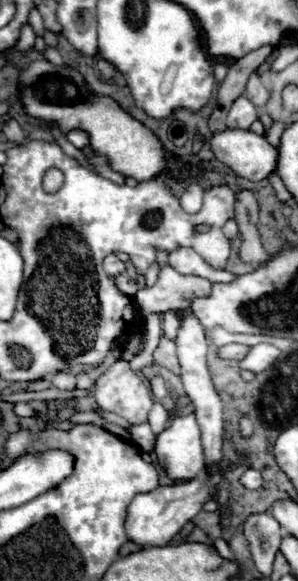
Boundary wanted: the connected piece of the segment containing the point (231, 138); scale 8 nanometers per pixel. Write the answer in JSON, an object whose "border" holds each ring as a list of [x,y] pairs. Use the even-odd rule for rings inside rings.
{"border":[[[226,128],[222,132],[214,132],[208,142],[212,154],[222,164],[252,182],[268,178],[276,168],[278,150],[272,148],[264,136],[258,136],[252,130]]]}

